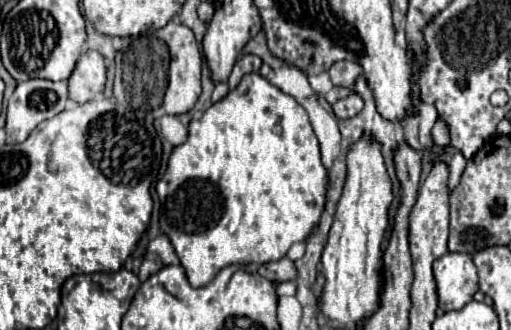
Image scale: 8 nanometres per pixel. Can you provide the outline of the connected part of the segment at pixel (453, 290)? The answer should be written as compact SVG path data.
M445 253L433 263L433 275L443 311L463 309L479 289L477 267L467 253Z

